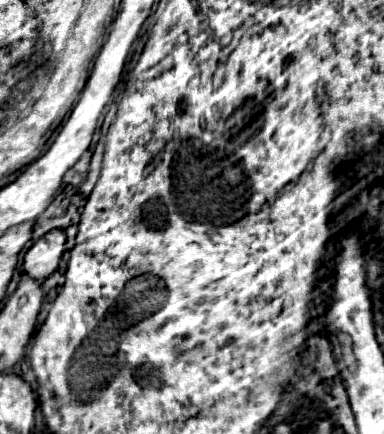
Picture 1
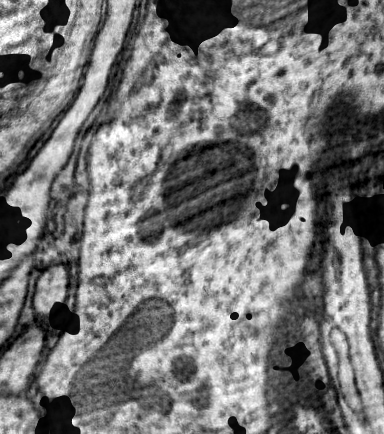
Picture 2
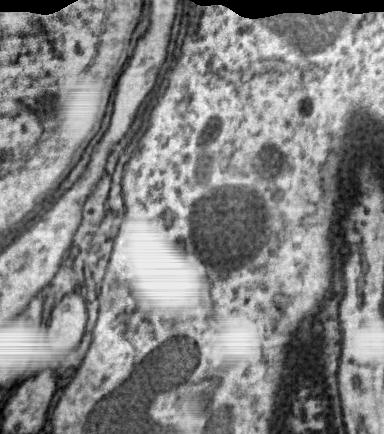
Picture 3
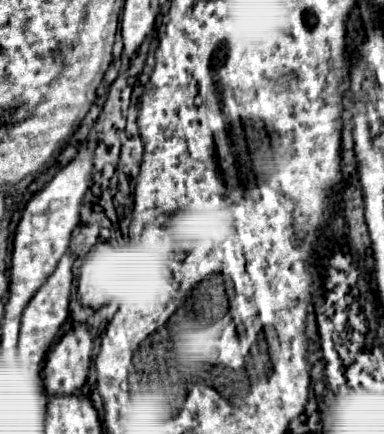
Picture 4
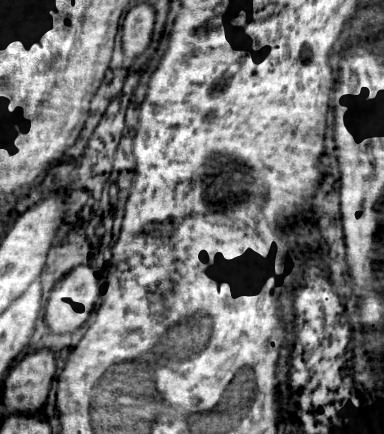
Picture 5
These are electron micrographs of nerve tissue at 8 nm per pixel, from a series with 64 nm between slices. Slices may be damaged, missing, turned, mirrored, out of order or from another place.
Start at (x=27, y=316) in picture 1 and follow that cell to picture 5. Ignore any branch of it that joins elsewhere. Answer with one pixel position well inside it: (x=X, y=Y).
(x=25, y=390)

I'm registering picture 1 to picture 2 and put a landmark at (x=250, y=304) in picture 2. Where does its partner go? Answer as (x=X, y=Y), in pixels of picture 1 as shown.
(x=265, y=288)

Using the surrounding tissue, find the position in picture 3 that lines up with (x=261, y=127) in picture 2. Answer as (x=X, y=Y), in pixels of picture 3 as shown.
(x=280, y=171)

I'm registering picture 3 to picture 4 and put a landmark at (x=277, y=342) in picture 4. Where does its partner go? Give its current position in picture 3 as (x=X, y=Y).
(x=235, y=420)

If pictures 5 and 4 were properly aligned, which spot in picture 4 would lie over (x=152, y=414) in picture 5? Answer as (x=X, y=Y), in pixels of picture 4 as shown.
(x=187, y=384)

